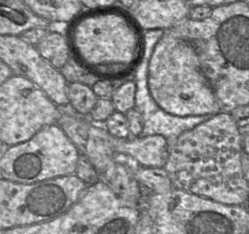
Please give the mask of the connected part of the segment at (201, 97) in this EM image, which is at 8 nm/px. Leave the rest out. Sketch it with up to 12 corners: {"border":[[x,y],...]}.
{"border":[[168,32],[149,62],[166,113],[217,114],[194,47]]}

